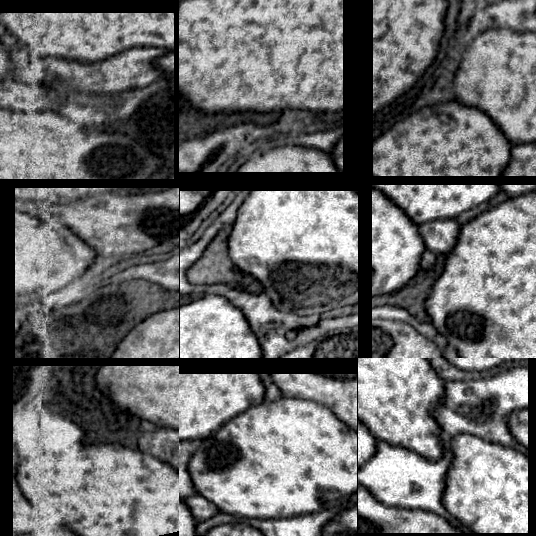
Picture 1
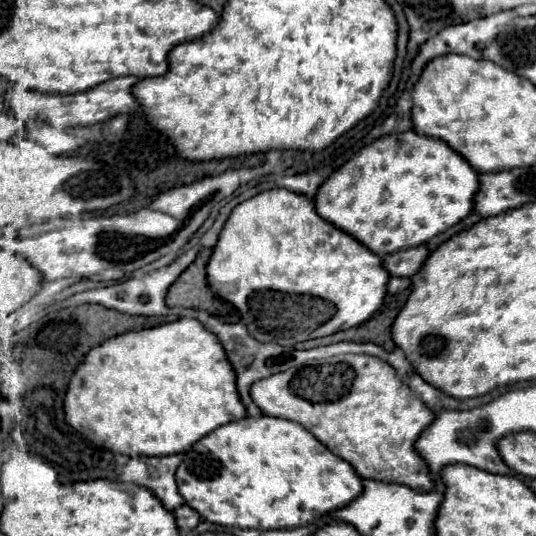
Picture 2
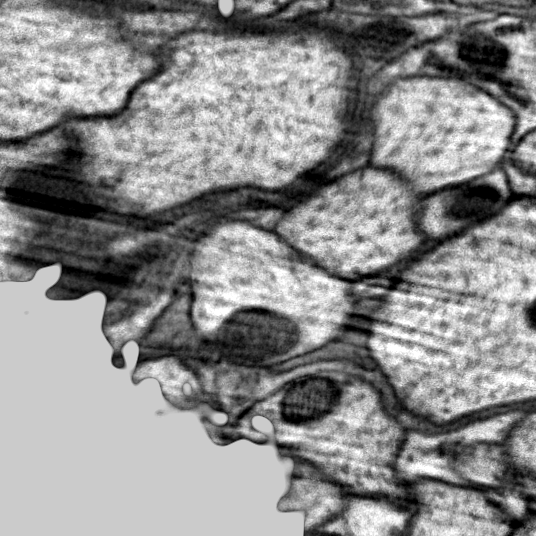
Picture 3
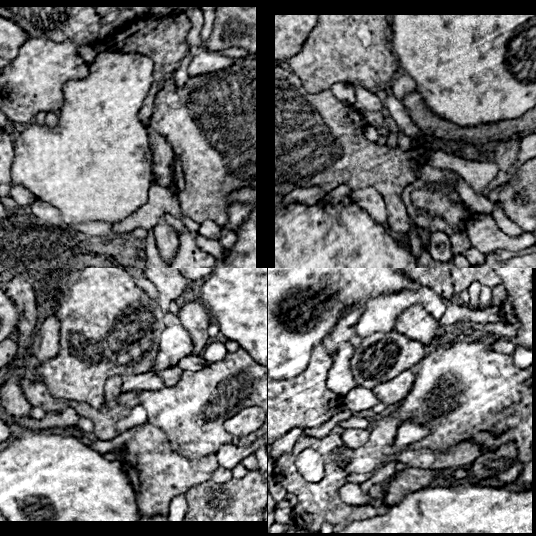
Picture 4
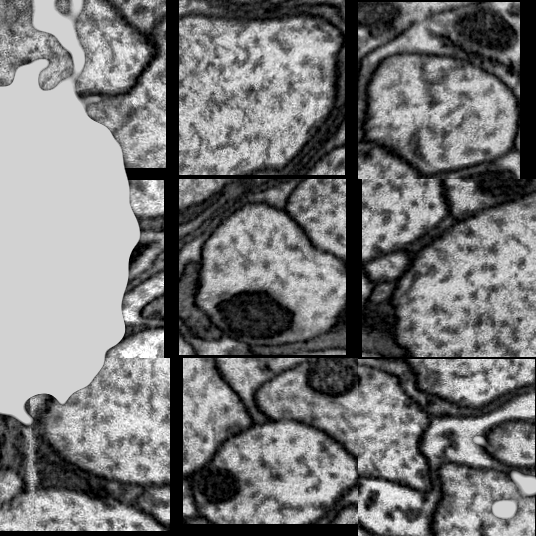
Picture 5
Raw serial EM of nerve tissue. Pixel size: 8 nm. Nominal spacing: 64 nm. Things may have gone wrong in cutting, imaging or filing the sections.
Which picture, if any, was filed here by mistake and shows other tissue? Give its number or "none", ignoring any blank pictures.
4

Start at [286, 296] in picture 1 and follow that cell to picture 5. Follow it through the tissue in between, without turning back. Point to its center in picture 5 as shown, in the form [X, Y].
[259, 276]

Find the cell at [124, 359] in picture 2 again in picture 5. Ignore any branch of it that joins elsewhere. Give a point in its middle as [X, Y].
[138, 409]

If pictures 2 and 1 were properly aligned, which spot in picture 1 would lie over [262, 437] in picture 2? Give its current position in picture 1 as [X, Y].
[277, 422]

